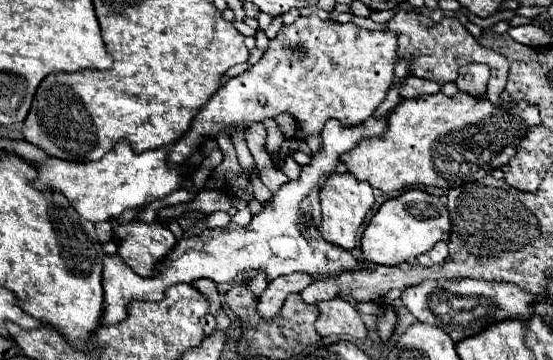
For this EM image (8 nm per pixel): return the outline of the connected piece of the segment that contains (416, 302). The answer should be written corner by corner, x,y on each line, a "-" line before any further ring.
439,279
407,287
401,295
401,301
419,321
445,329
449,337
457,343
469,335
479,333
489,323
497,323
501,319
511,319
519,315
529,317
531,303
537,301
537,297
521,291
513,283
493,283
477,279

